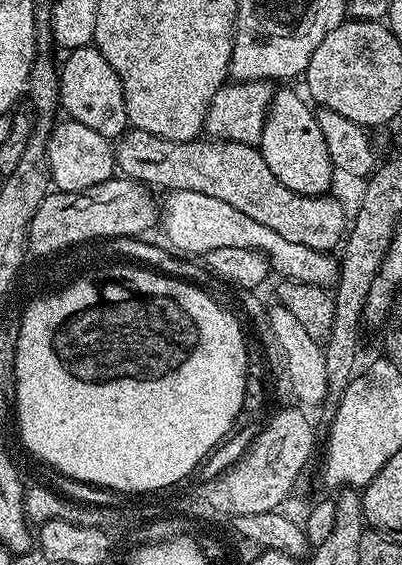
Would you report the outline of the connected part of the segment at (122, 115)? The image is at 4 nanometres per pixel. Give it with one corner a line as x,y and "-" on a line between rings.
96,45
80,47
74,51
68,52
64,56
65,64
59,67
59,107
63,112
66,111
68,118
72,122
79,125
87,125
87,129
95,129
95,133
99,133
103,138
116,141
130,126
127,117
127,105
123,97
123,85
119,81
119,77
115,73
115,69
111,69
111,65
107,65
107,57
103,57
103,53
99,53

